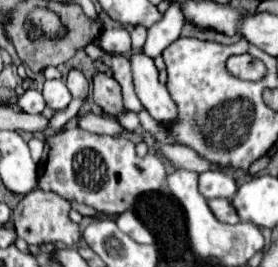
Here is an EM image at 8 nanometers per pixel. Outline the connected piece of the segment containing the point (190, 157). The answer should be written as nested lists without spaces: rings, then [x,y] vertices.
[[[158,143],[162,155],[174,163],[174,167],[178,169],[190,169],[190,171],[196,171],[196,173],[204,173],[204,171],[224,171],[220,169],[216,163],[208,161],[206,157],[202,157],[200,153],[196,153],[194,149],[190,147],[184,147],[184,145],[164,145],[164,143]]]

